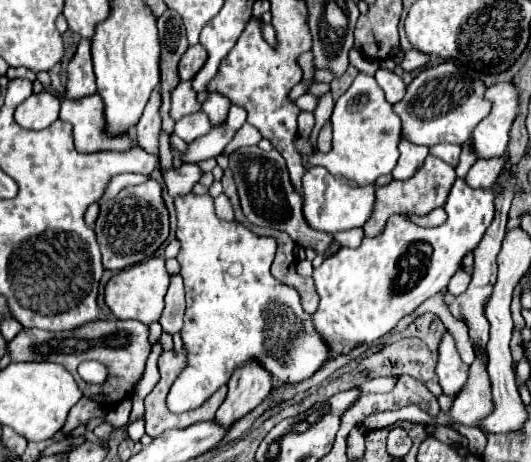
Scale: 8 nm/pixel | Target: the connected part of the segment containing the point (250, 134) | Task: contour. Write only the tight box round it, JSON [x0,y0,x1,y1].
[226,124,262,154]

